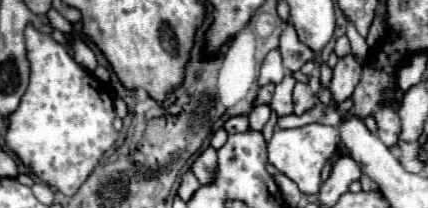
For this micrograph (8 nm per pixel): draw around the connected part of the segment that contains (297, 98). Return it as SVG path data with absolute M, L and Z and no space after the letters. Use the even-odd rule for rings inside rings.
M297 82L295 84L295 90L293 90L293 104L295 104L295 114L301 116L303 112L307 112L309 108L313 108L313 96L309 94L309 86L303 84L303 82Z

